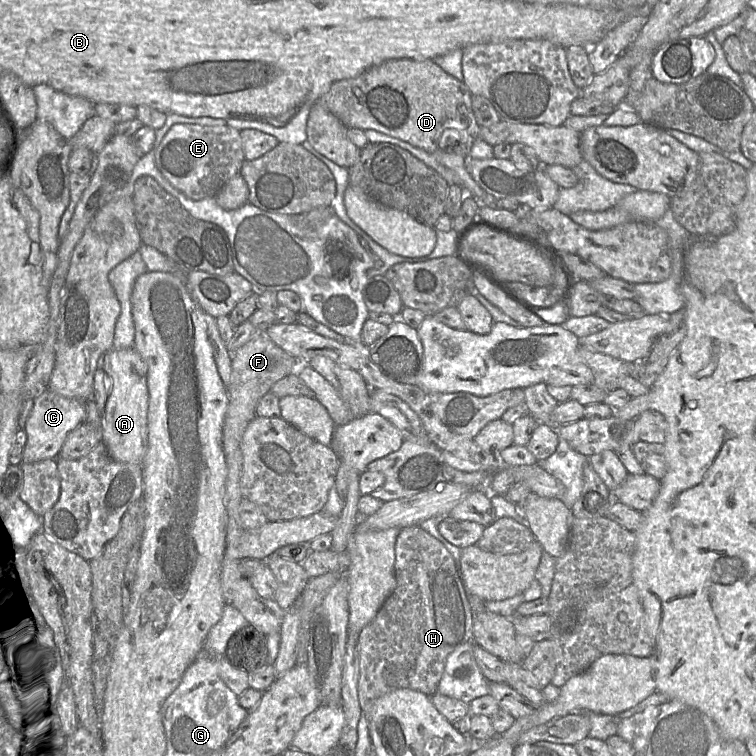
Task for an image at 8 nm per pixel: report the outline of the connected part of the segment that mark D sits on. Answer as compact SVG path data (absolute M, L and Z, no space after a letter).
M402 58L384 61L357 77L333 83L319 102L348 128L376 130L433 153L460 142L462 133L469 132L479 138L480 126L472 110L471 96L472 93L463 81L444 71L432 59Z

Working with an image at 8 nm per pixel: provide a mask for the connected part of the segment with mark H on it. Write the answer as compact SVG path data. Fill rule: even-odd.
M418 525L401 529L395 543L396 587L375 618L360 632L356 645L359 676L357 694L368 727L372 707L382 695L407 688L432 696L444 672L447 656L456 648L472 641L473 615L486 611L485 601L468 594L463 585L459 565L447 548Z

